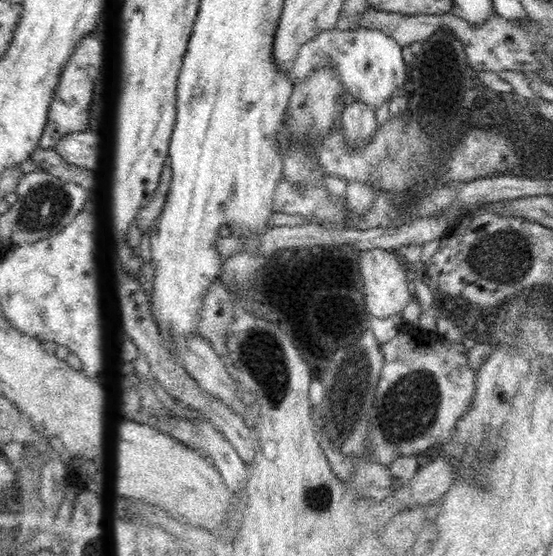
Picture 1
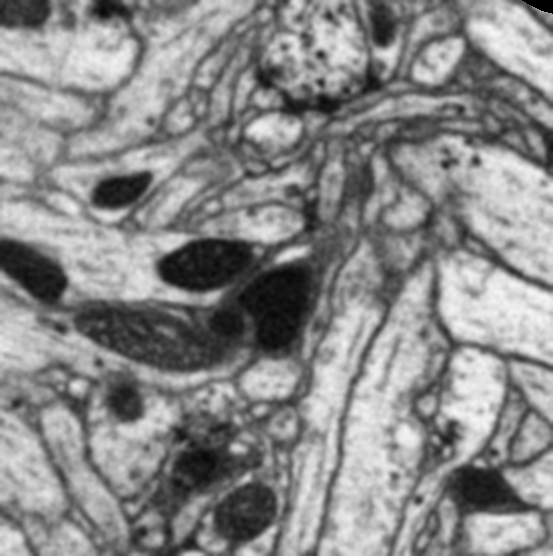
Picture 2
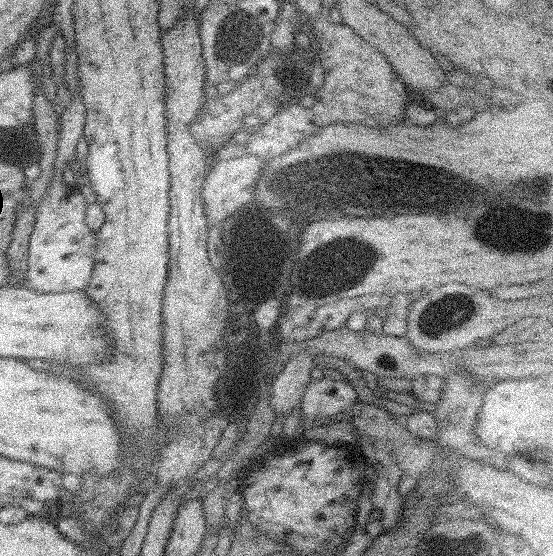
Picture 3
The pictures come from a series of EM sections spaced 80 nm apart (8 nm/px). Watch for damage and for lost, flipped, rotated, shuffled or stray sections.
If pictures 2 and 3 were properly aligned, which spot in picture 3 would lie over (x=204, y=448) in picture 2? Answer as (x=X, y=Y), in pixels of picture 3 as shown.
(x=293, y=90)

